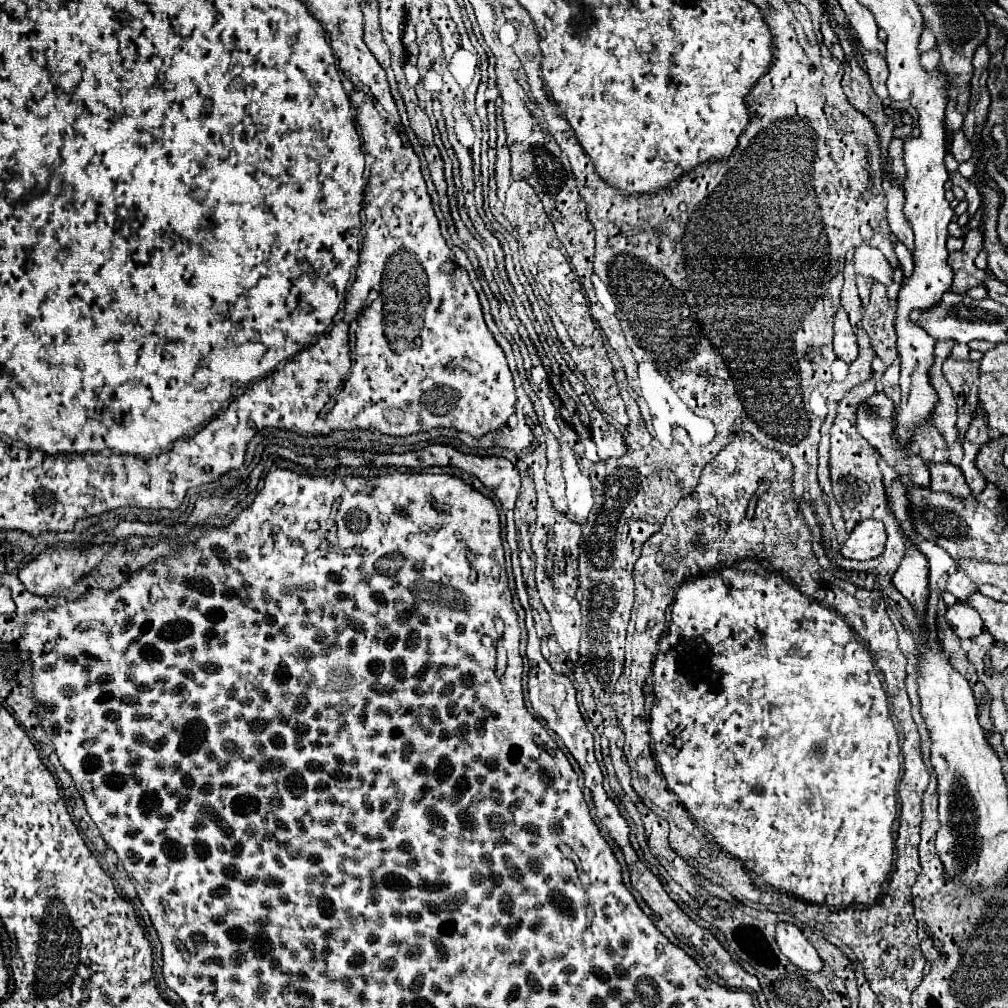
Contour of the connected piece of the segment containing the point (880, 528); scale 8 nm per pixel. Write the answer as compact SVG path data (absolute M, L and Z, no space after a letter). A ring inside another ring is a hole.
M865 520L855 526L841 546L841 554L851 560L873 560L885 550L885 526L881 520Z

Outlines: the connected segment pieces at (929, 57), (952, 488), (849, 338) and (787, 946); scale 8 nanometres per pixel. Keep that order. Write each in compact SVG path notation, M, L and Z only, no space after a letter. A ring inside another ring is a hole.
M937 47L921 53L920 63L928 71L933 71L937 69L940 63L940 53Z
M931 462L929 470L931 470L931 490L955 494L957 498L967 498L967 494L971 494L959 466L951 462Z
M839 308L839 314L835 318L835 356L847 364L851 364L857 358L857 338L855 332L849 324L847 312L843 308Z
M779 922L777 924L777 944L781 952L797 964L801 970L807 972L821 972L823 970L823 960L819 958L817 950L813 944L803 936L803 932L789 922Z

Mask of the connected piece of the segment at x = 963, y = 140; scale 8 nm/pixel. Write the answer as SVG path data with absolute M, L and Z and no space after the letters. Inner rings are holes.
M959 128L953 132L953 144L951 144L951 154L959 160L959 162L965 162L971 158L973 154L973 146L969 146L971 142L967 140L965 132Z

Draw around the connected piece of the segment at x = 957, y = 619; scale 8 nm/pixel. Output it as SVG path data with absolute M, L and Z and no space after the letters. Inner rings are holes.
M957 602L957 604L949 606L945 618L959 638L973 640L975 636L979 636L983 632L983 620L969 604Z

